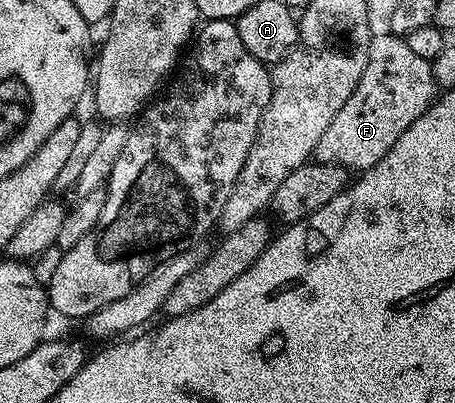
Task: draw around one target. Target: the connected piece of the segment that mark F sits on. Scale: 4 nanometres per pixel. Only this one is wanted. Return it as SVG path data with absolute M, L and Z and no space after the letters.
M388 31L374 36L369 42L369 62L355 87L351 99L339 107L339 115L331 119L323 139L319 139L316 160L323 165L338 165L346 171L364 171L375 167L395 139L419 119L433 104L438 92L433 81L433 67L427 59L419 59L407 47L404 36Z

